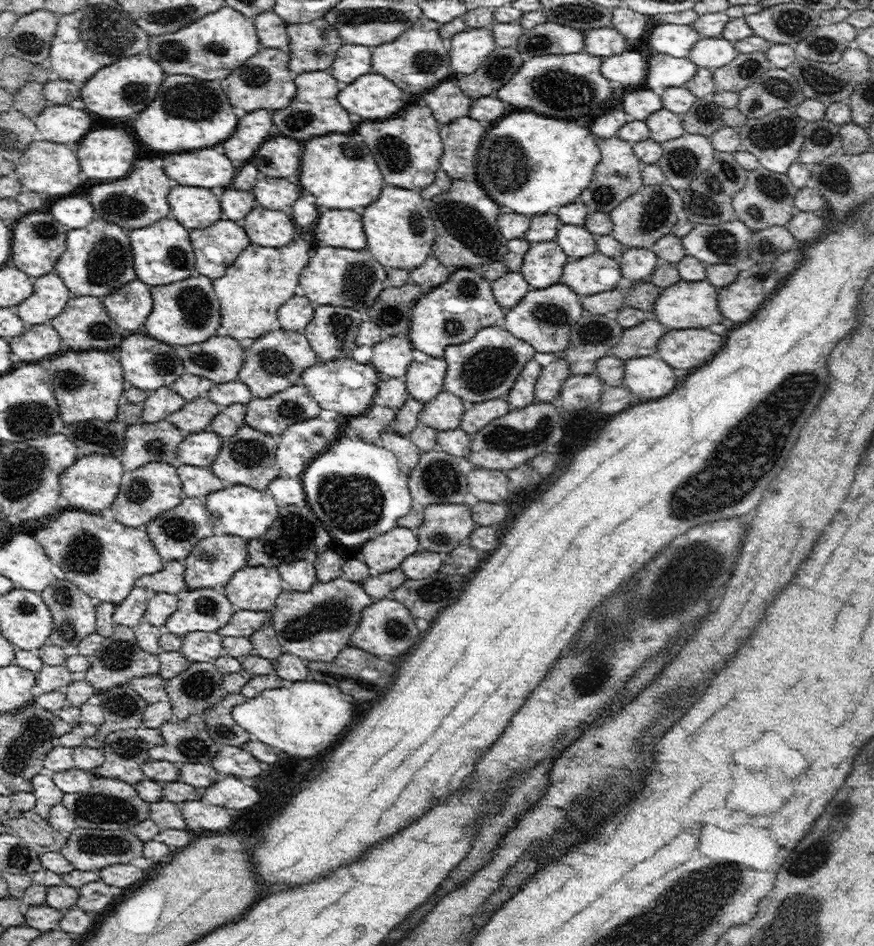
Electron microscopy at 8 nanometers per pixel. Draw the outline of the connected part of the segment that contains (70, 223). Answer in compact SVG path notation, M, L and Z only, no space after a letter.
M66 196L55 202L50 212L68 230L84 228L93 218L96 218L92 203L86 197Z

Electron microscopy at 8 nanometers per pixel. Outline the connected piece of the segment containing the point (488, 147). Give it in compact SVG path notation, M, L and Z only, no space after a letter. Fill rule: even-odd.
M510 112L496 123L493 127L486 129L482 142L480 143L477 152L477 163L476 163L476 180L480 183L480 186L488 193L488 196L492 200L496 200L501 206L508 206L510 210L514 210L514 213L523 214L527 217L536 217L537 215L543 215L546 213L557 214L559 208L566 206L571 202L574 202L576 196L580 196L580 192L584 190L591 182L594 174L596 165L600 162L601 150L598 150L596 146L596 140L592 136L592 132L588 128L582 128L574 122L564 122L564 120L556 120L556 118L544 118L544 116L538 116L534 112Z

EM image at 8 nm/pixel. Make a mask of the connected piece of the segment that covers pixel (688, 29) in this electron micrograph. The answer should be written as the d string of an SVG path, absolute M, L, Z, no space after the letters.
M661 22L650 33L652 52L667 53L676 57L688 57L692 46L701 39L693 25Z

